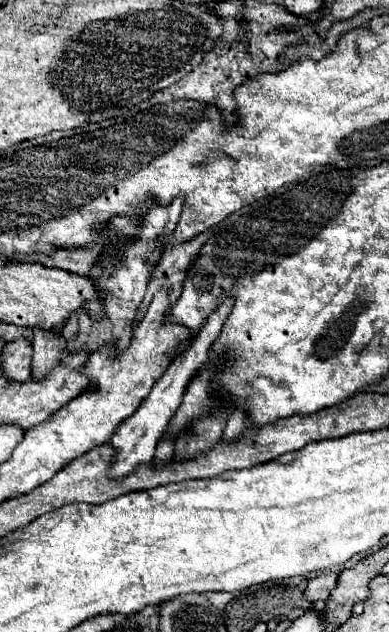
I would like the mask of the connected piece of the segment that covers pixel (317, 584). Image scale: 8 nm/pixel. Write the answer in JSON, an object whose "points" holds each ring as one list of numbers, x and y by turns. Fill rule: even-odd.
{"points":[[323,573,323,575,309,579,309,585,305,589,305,597,311,603,315,603,319,599,327,599,329,593,333,591,333,587,337,585,337,579,339,579,339,573]]}

